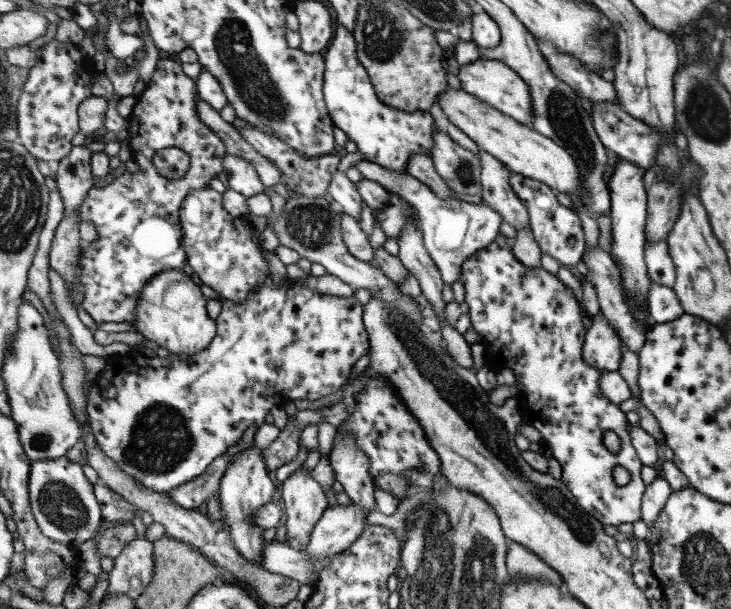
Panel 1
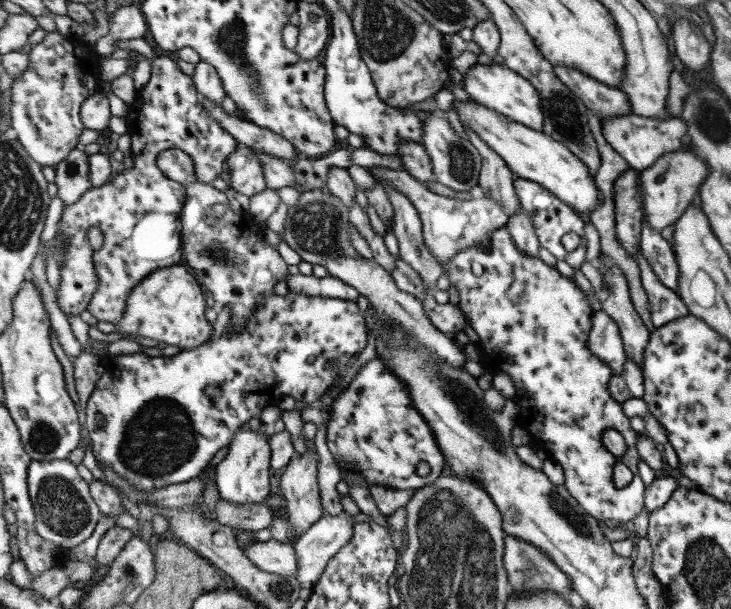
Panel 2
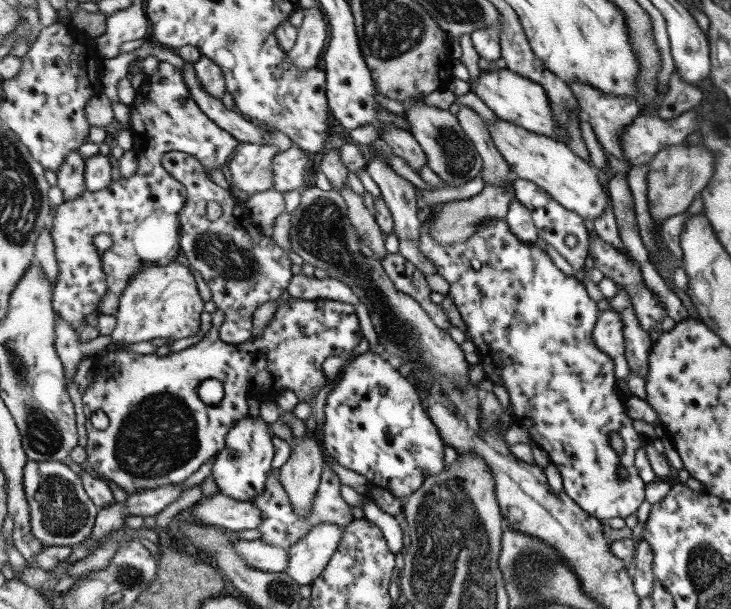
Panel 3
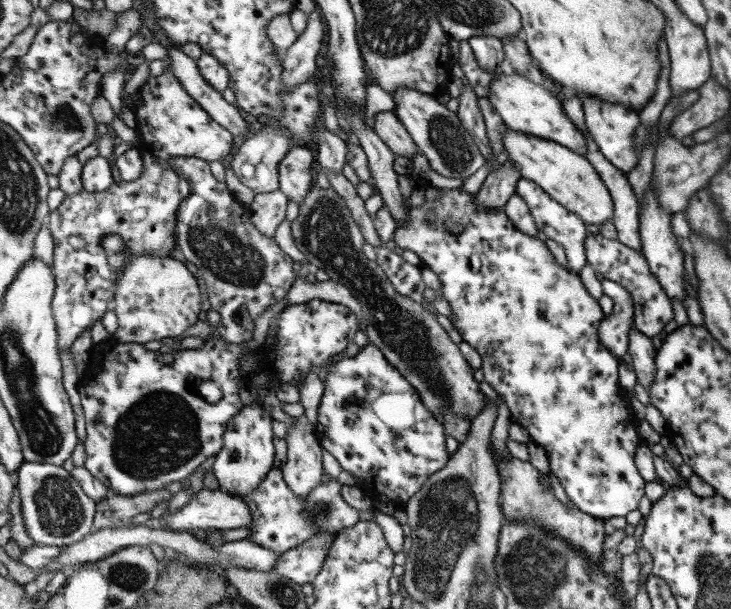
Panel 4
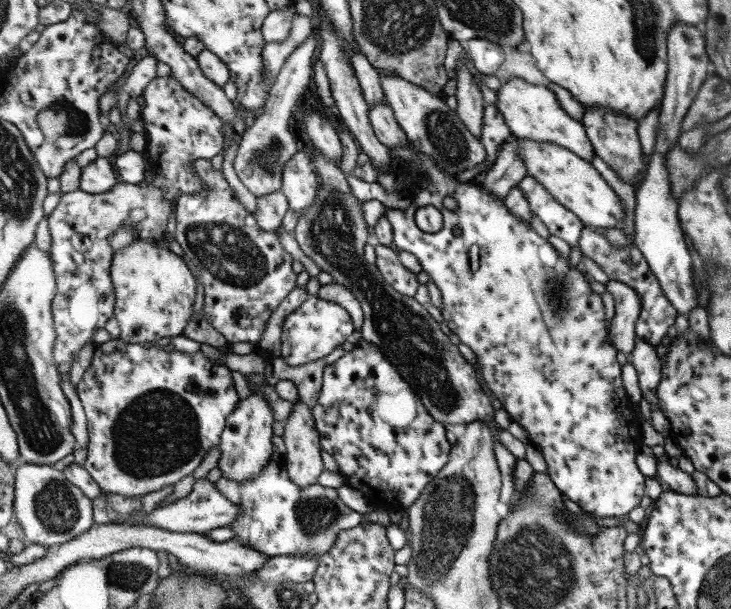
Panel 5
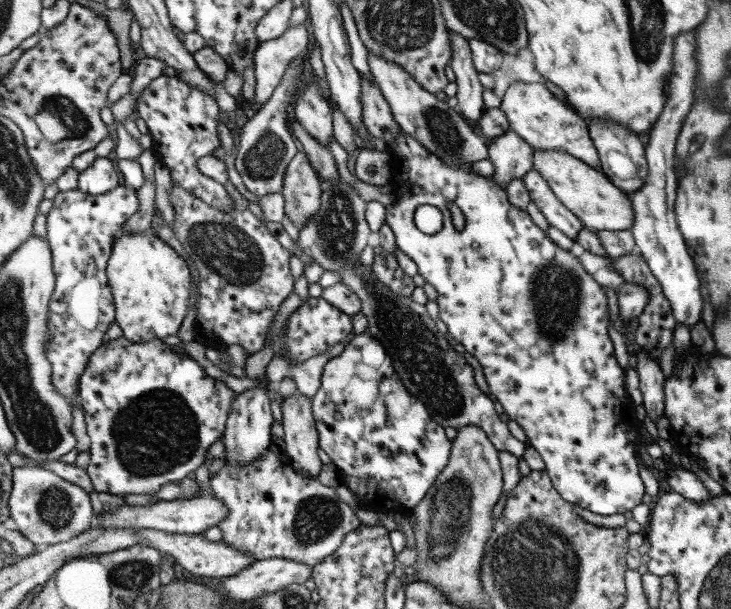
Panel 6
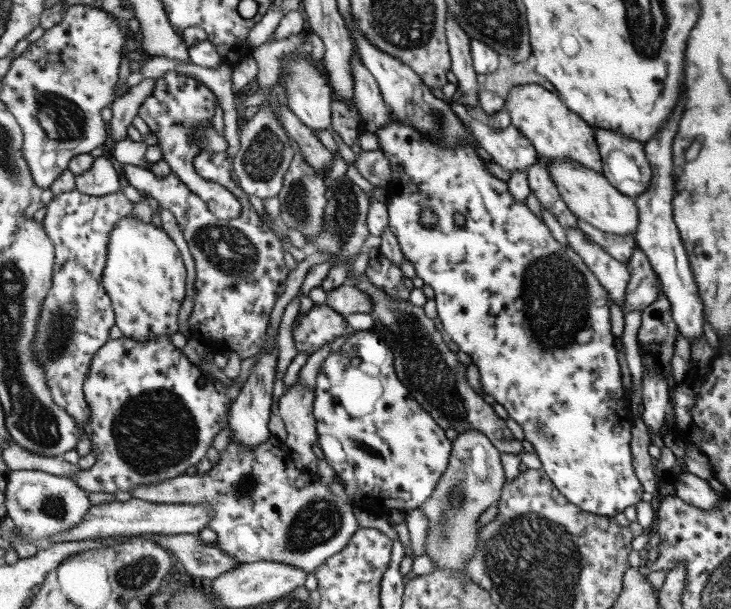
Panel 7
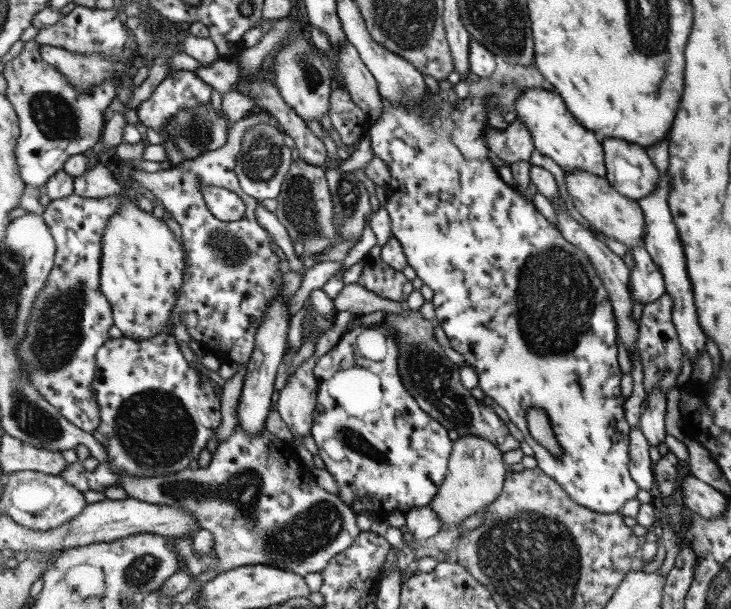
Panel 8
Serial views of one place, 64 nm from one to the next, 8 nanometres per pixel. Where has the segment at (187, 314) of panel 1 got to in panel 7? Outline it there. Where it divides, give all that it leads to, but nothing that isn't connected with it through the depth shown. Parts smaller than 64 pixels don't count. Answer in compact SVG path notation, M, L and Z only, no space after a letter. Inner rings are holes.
M128 215L117 223L109 238L104 285L116 310L116 326L123 336L148 341L179 332L179 312L187 296L185 260L162 228Z

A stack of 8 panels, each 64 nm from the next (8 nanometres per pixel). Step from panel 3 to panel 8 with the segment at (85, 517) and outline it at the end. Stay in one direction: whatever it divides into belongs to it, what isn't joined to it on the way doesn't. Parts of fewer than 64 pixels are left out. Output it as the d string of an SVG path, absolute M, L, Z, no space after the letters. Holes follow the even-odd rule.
M22 470L10 474L2 494L2 510L15 522L39 532L59 528L77 518L88 505L85 493L60 475L36 470Z

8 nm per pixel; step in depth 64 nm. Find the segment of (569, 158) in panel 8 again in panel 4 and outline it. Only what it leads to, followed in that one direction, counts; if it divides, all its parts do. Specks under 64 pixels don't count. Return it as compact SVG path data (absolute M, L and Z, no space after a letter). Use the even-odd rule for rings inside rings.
M515 74L499 75L491 81L488 99L501 113L508 127L521 131L527 136L533 135L542 139L553 139L559 144L573 149L573 152L586 156L588 140L584 132L571 122L563 112L557 93L542 84L529 80L527 76Z

